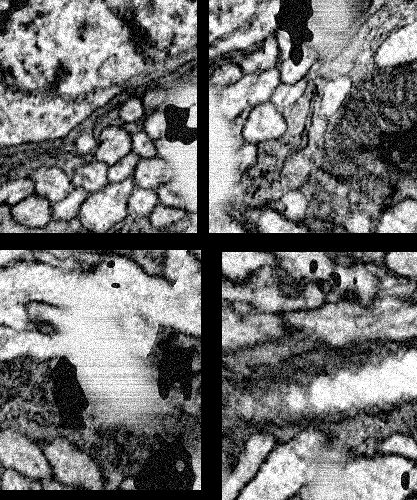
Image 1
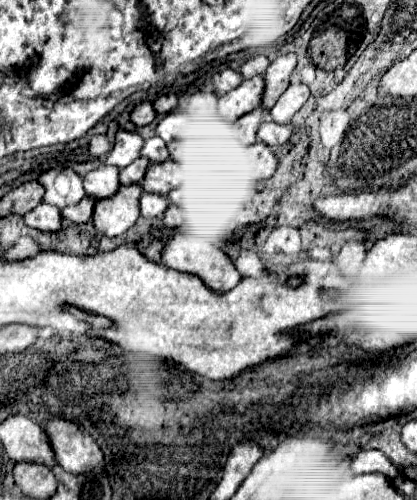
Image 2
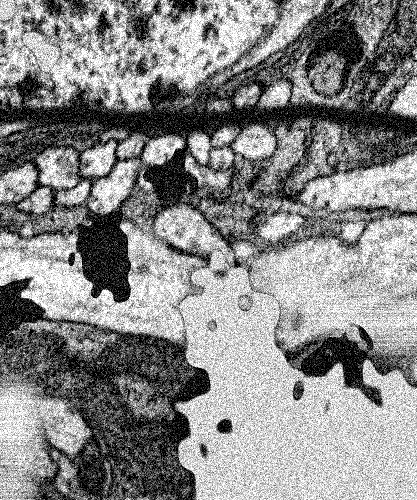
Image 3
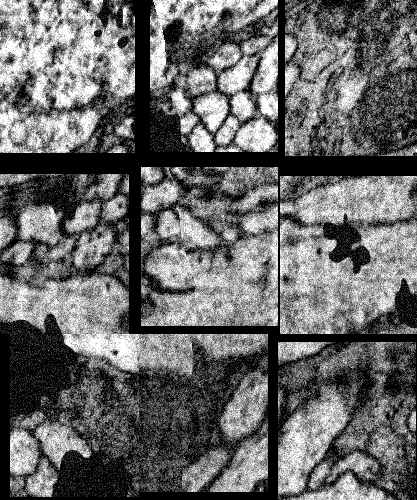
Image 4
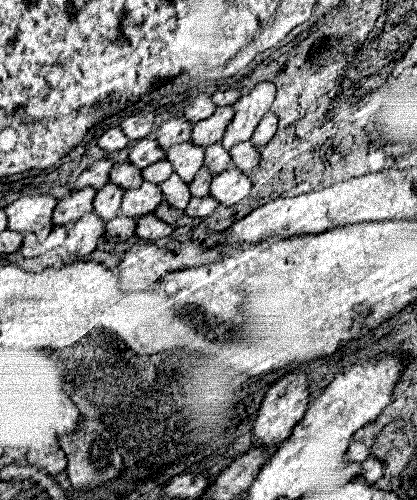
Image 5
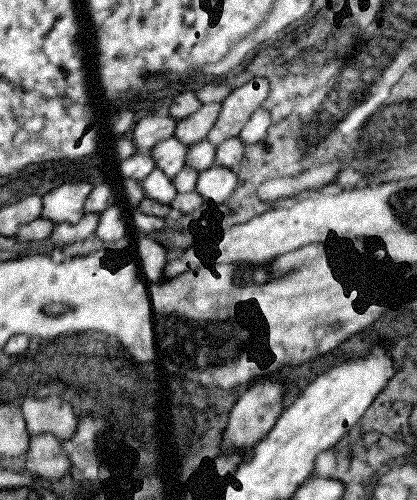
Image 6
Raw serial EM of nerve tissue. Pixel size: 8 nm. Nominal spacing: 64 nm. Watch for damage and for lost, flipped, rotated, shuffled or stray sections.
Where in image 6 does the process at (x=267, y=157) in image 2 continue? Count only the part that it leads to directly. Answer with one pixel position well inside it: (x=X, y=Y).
(x=217, y=184)

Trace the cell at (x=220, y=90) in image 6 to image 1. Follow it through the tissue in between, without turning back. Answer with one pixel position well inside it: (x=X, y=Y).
(x=254, y=62)

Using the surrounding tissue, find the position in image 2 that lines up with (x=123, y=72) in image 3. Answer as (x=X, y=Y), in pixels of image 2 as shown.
(x=125, y=46)

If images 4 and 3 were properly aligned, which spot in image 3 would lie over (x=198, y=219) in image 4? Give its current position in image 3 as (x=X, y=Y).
(x=200, y=222)

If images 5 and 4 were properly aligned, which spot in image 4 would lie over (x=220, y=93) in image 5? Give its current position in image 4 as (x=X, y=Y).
(x=241, y=47)

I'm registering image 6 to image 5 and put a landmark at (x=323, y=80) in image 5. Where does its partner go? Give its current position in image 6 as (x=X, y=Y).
(x=321, y=71)

